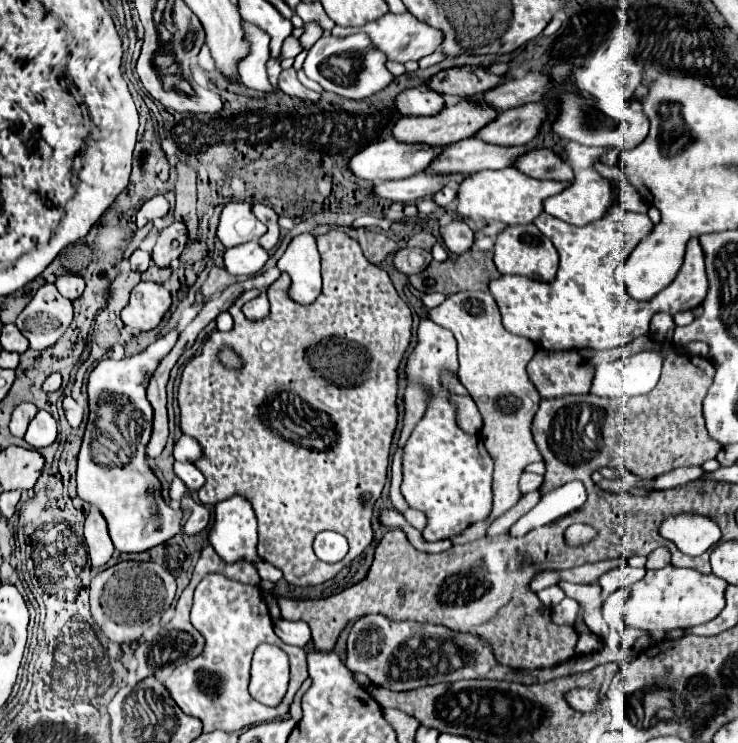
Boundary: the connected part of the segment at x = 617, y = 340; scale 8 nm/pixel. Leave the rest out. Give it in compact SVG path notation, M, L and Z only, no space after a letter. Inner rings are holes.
M613 208L603 220L587 224L583 228L571 228L571 224L539 214L535 226L547 236L557 248L561 258L561 268L553 282L531 280L527 276L507 274L489 284L493 298L499 304L503 326L519 336L529 338L539 348L547 350L609 350L621 348L635 338L649 332L649 322L655 312L685 312L697 308L707 292L707 276L703 264L703 250L697 238L687 242L683 266L679 268L675 280L663 288L657 296L645 302L631 298L627 292L621 268L631 256L633 248L653 232L655 224L649 216L639 216ZM579 260L579 264L577 264ZM579 270L579 278L577 278Z

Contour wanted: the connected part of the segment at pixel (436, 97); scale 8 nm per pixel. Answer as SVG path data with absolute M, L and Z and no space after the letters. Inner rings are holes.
M427 86L411 88L403 92L403 96L399 96L399 100L395 102L395 108L401 114L415 114L415 116L433 116L443 106L445 106L445 96Z

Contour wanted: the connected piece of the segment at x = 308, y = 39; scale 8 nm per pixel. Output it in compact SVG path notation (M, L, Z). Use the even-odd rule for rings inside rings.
M305 24L305 34L299 38L301 40L301 44L303 44L303 48L305 50L309 50L319 38L323 36L323 30L321 30L321 26L317 26L317 24Z

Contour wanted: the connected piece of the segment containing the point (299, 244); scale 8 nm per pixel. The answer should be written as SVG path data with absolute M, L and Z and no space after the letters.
M299 234L291 240L285 254L277 262L281 272L287 272L295 286L295 302L311 304L321 292L319 252L313 234Z

